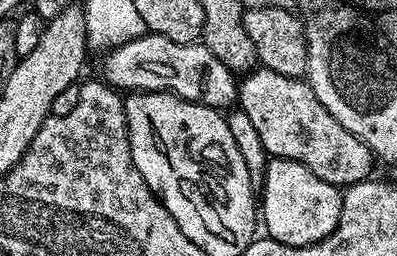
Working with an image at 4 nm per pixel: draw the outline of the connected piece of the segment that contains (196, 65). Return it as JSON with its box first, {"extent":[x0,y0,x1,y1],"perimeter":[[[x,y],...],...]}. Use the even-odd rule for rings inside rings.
{"extent":[101,32,208,102],"perimeter":[[[148,32],[130,42],[115,47],[104,55],[101,70],[114,91],[164,92],[176,95],[184,102],[201,102],[205,95],[208,61],[197,58],[196,45],[187,42],[172,42],[158,34]]]}

